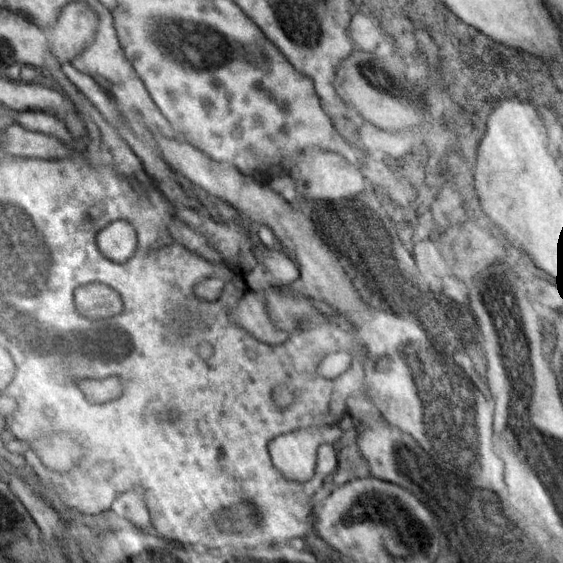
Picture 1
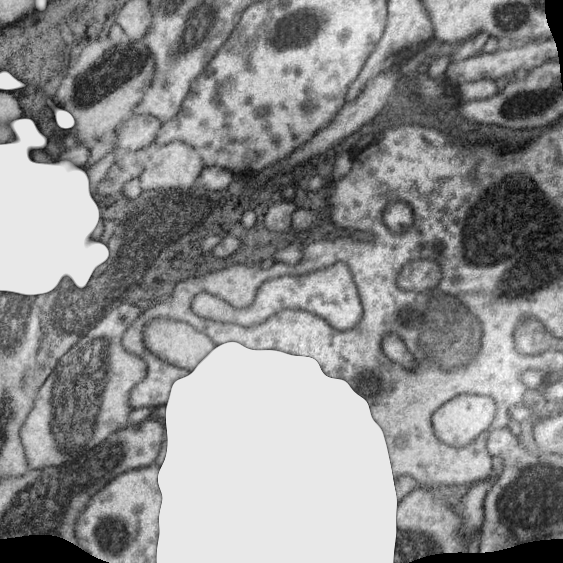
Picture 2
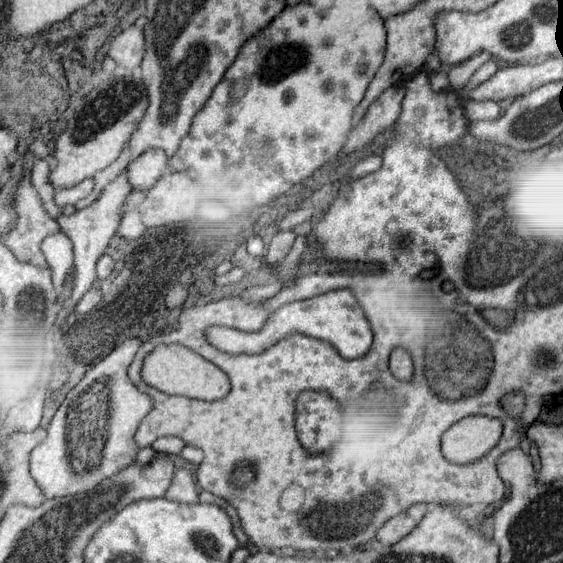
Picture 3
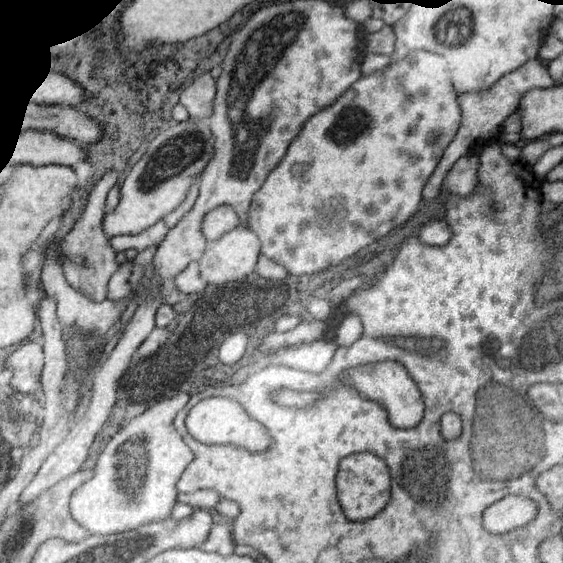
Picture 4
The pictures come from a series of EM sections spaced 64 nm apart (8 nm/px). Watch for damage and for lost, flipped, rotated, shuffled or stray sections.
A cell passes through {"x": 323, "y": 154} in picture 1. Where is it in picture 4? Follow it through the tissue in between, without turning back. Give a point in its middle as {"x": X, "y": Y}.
{"x": 233, "y": 258}

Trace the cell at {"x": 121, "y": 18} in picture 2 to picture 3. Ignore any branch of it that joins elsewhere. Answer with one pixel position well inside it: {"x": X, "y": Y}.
{"x": 128, "y": 49}

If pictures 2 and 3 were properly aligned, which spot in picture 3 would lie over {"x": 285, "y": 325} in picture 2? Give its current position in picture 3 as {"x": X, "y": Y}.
{"x": 292, "y": 353}

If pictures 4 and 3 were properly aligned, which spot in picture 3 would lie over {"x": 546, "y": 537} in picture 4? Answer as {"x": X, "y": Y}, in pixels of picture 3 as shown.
{"x": 507, "y": 455}

